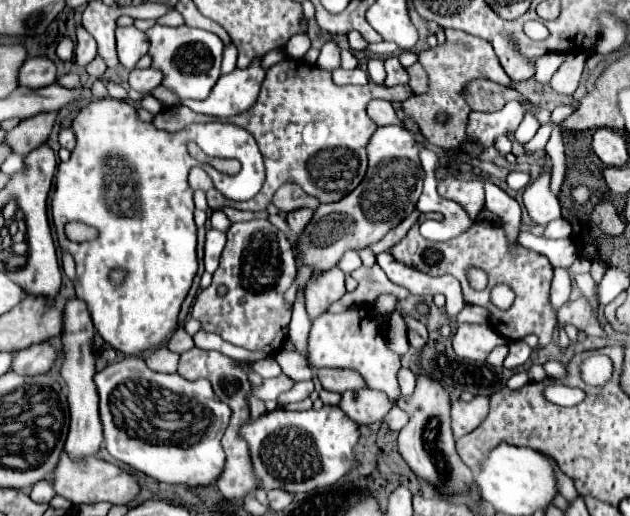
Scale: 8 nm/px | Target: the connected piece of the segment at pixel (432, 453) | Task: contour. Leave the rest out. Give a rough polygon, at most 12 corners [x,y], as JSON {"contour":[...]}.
{"contour":[[429,376],[399,398],[397,450],[445,494],[471,470],[455,450],[449,392]]}

